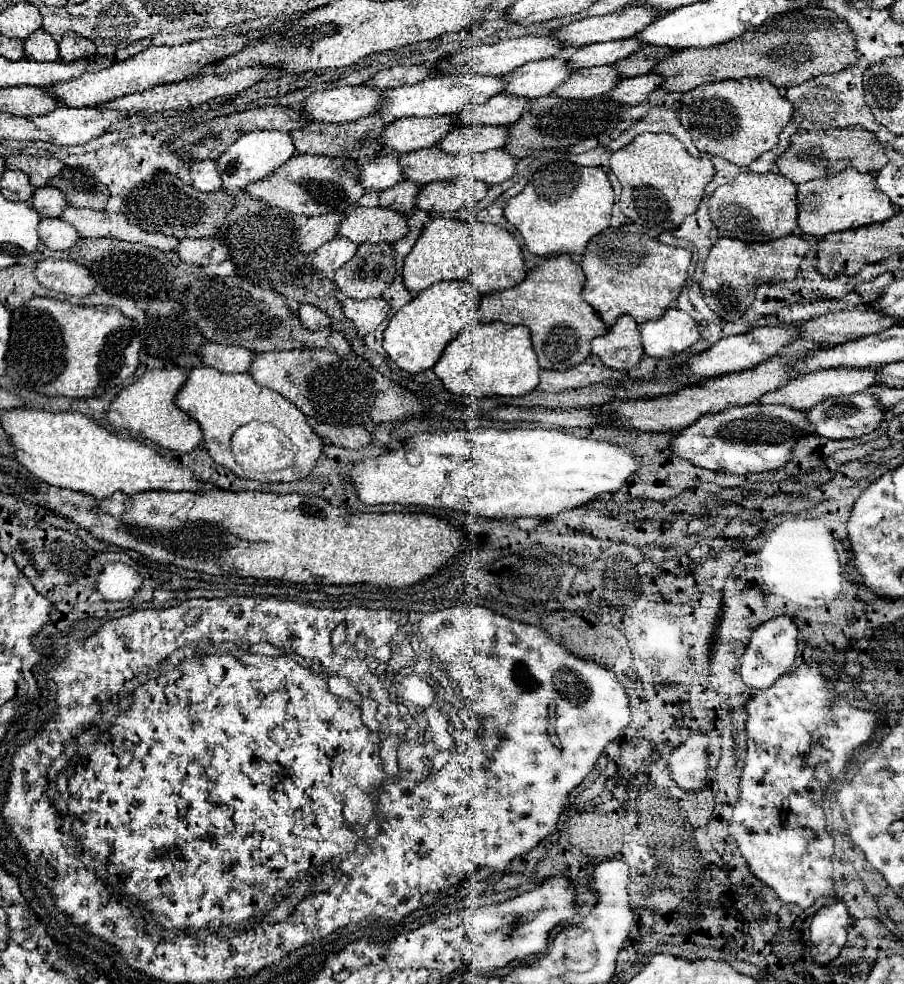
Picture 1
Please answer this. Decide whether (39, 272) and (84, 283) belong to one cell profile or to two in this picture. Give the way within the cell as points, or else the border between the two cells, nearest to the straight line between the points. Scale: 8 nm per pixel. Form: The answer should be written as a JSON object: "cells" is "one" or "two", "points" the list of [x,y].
{"cells":"one","points":[[47,267]]}

